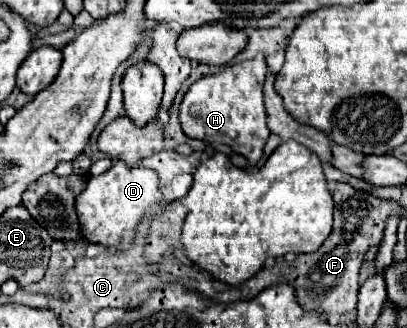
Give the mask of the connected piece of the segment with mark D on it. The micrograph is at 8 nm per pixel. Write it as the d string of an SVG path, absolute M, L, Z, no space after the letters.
M116 160L108 172L90 178L82 194L76 198L76 214L80 218L82 236L88 242L102 244L108 248L112 246L118 252L128 250L128 246L132 246L134 242L134 232L136 226L142 222L144 212L158 202L162 202L158 174L142 166L128 168L124 166L124 162Z

